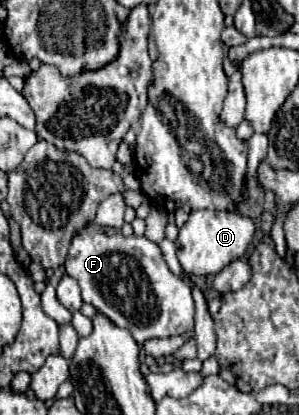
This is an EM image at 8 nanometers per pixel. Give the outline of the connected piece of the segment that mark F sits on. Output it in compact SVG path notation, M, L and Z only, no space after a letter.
M89 221L73 235L65 269L79 281L83 301L93 305L117 327L129 329L139 345L147 339L163 339L193 331L195 303L191 287L169 271L159 245L145 235L109 235L101 225Z

